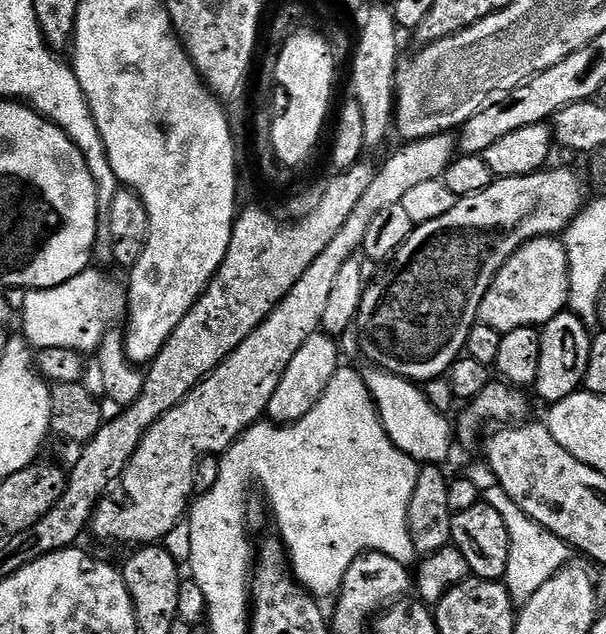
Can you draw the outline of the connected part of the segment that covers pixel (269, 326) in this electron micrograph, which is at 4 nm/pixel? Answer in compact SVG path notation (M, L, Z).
M451 132L435 133L432 137L423 137L417 141L401 144L397 153L392 153L381 165L378 165L374 179L362 199L358 199L354 211L338 235L330 239L330 244L306 267L302 279L294 283L294 287L274 307L274 311L253 333L248 336L237 349L224 360L220 366L209 373L200 384L196 385L182 399L180 405L175 405L166 415L162 415L155 423L144 432L142 443L138 443L138 451L130 459L128 466L124 468L124 474L120 476L118 488L120 494L111 501L111 496L101 497L100 504L92 512L90 533L93 533L100 541L125 541L131 547L143 547L149 543L163 542L168 534L173 533L185 520L190 509L190 502L194 494L194 468L203 457L223 455L223 453L245 433L252 425L257 424L267 414L268 404L294 355L298 355L298 347L310 339L310 335L321 332L322 314L326 311L326 302L330 299L330 290L334 287L334 279L338 271L342 271L342 263L353 260L361 252L366 227L370 227L370 219L378 215L378 211L386 211L386 207L394 207L400 204L400 200L411 191L413 187L419 187L422 183L439 181L443 178L446 167L457 156L458 141Z

